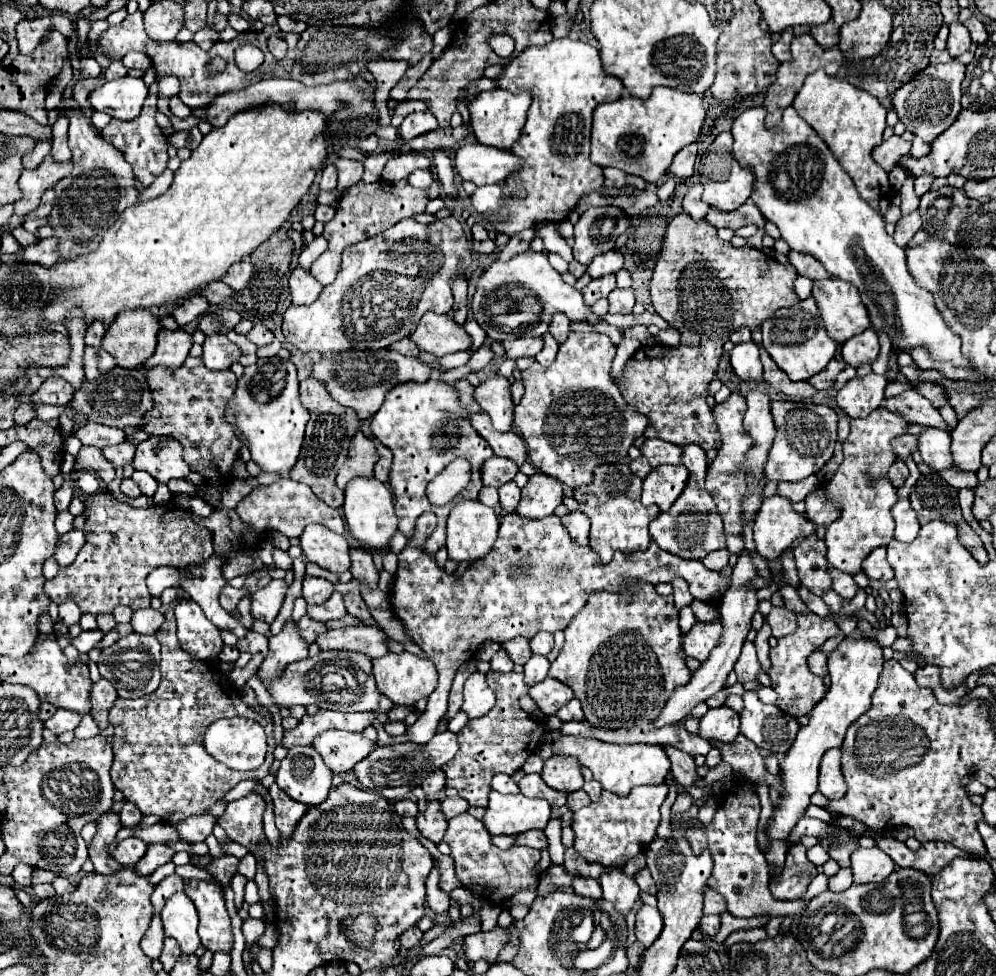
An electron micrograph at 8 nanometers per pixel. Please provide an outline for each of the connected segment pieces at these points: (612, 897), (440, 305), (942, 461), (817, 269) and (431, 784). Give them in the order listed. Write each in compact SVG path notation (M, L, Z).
M610 867L610 871L600 877L600 887L604 891L604 899L610 901L624 917L630 913L632 905L640 895L640 889L634 879L622 875L622 871L616 867Z
M452 215L430 225L420 225L414 219L402 219L384 233L348 247L342 255L342 267L334 283L326 285L312 305L290 305L286 309L282 333L302 351L334 353L346 349L386 349L390 343L408 337L426 311L448 313L452 309L450 281L458 275L466 275L470 265L472 257L468 239L462 225Z
M930 427L926 433L918 437L918 451L922 461L934 469L944 471L952 467L952 453L950 453L950 433L942 429Z
M790 251L790 253L788 253L788 261L796 267L798 275L808 277L808 279L812 279L812 281L820 281L820 279L830 277L830 273L828 273L812 255L798 253L798 251Z
M436 771L434 775L430 775L428 779L424 779L422 783L422 789L426 793L426 797L438 797L442 793L442 789L445 787L446 776L444 771Z

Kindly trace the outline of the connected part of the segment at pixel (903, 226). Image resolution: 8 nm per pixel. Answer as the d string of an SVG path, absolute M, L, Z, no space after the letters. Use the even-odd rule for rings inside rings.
M920 209L908 213L908 215L902 215L900 221L896 223L896 233L894 233L894 241L900 245L900 247L906 247L908 241L914 237L914 233L922 227L922 217L920 217Z

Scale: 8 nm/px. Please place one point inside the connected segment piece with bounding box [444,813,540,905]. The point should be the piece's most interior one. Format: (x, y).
(482, 868)

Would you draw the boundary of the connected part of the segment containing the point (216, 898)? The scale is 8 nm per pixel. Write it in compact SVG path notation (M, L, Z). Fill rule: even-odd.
M190 879L184 891L196 905L200 917L200 939L210 951L230 951L232 949L232 927L230 915L222 901L222 889L214 881Z

